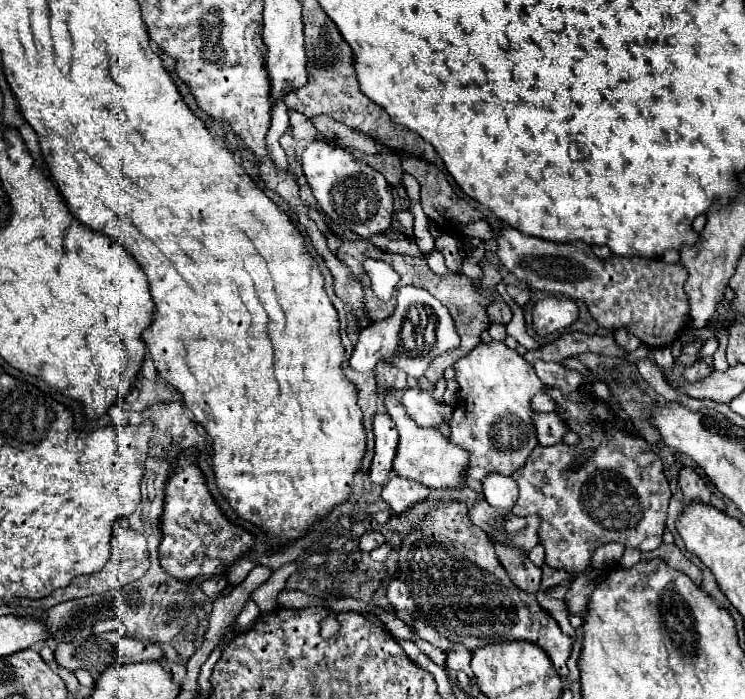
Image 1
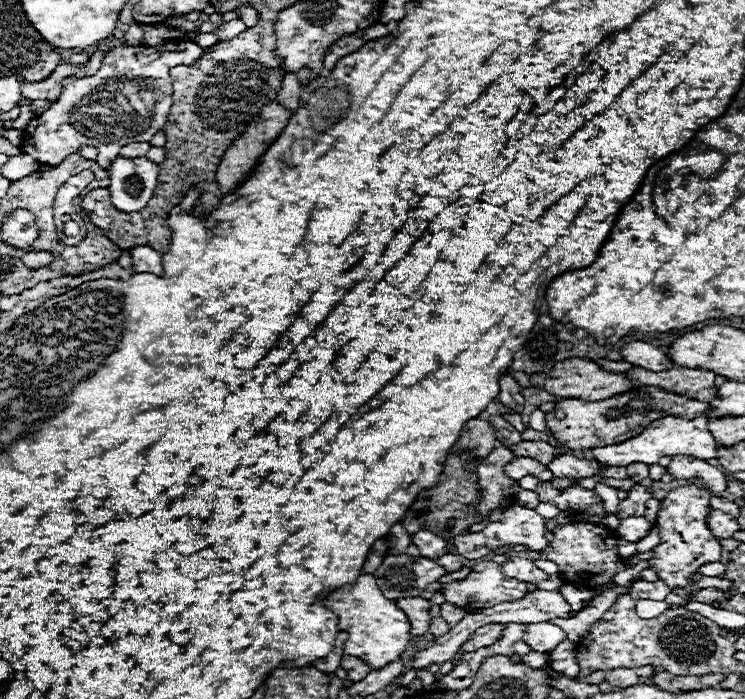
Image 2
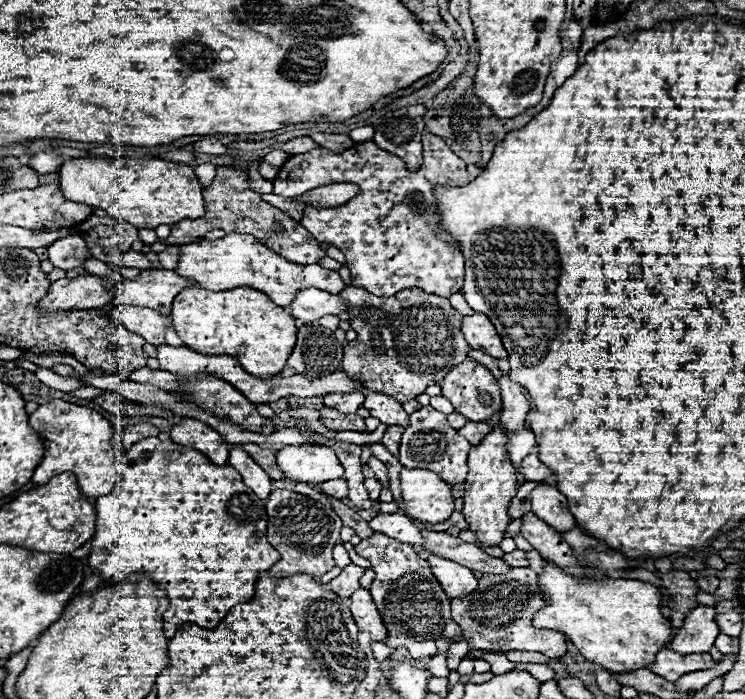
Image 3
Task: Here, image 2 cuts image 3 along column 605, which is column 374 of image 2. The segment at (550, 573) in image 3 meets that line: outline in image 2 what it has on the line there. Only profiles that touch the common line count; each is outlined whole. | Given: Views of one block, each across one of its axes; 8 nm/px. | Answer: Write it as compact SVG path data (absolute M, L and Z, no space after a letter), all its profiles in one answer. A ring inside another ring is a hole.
M362 574L354 584L346 584L334 592L330 592L322 604L338 616L338 628L348 632L348 640L344 644L344 652L364 660L372 668L382 668L400 658L410 636L410 622L406 614L396 606L394 600L384 598L372 574Z

